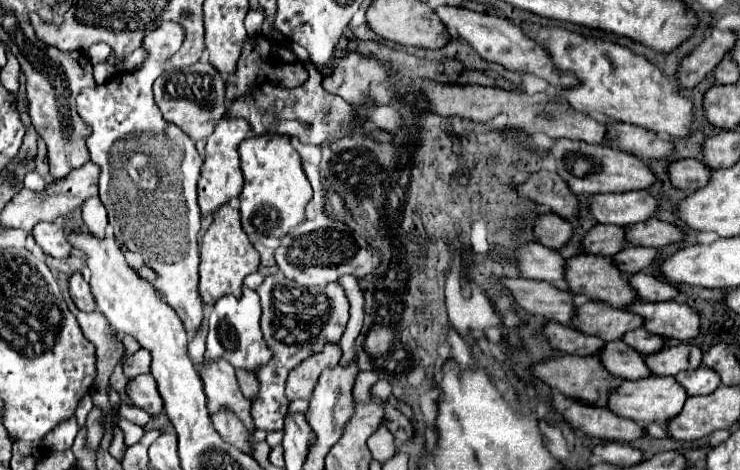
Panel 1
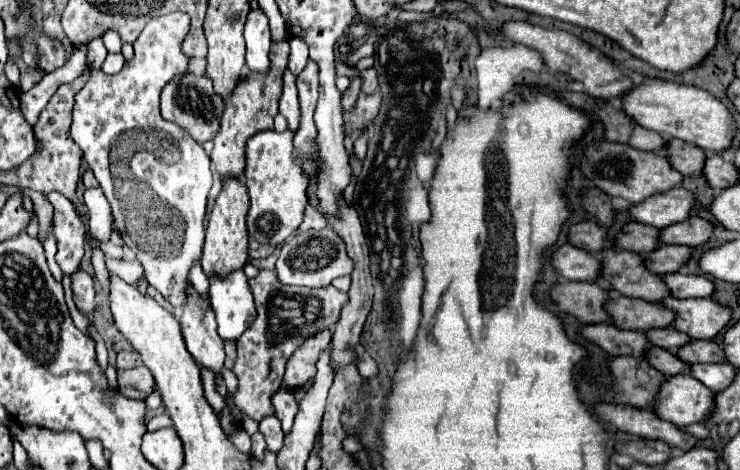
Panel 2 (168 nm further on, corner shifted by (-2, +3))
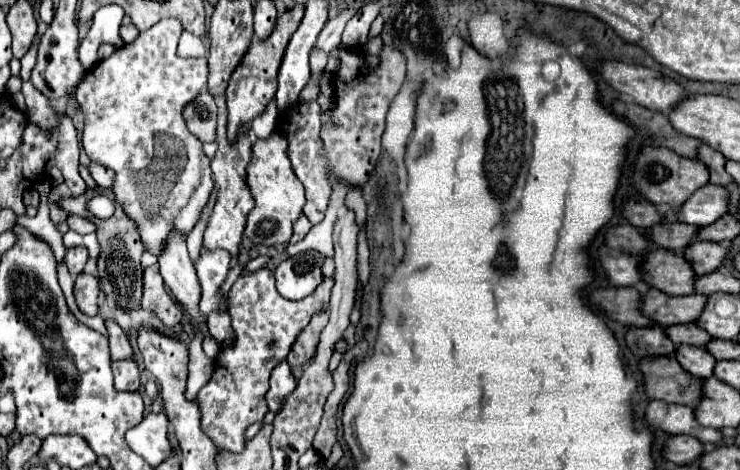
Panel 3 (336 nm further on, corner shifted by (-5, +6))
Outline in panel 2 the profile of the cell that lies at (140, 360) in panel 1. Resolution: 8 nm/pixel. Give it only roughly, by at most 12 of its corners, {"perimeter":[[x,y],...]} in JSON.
{"perimeter":[[118,352],[118,368],[134,368],[138,364],[136,352]]}

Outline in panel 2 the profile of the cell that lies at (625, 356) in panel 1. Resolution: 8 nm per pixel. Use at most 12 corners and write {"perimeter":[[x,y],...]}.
{"perimeter":[[652,346],[648,362],[666,376],[690,372],[674,352]]}

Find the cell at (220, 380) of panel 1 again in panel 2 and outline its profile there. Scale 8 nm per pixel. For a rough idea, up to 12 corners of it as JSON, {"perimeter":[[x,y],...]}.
{"perimeter":[[186,288],[180,316],[186,348],[220,374],[224,342],[206,300]]}

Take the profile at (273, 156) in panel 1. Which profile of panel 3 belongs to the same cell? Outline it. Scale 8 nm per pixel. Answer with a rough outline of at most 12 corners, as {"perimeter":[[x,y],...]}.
{"perimeter":[[281,131],[257,139],[247,167],[255,207],[245,237],[289,243],[305,189]]}

